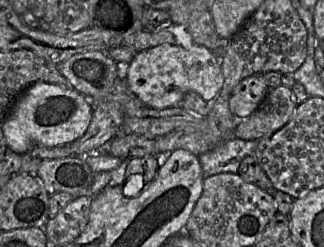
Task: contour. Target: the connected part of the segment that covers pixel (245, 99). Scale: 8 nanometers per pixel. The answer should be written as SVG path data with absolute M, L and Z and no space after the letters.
M251 75L244 78L234 89L229 108L237 119L251 116L262 104L270 88L263 75Z

